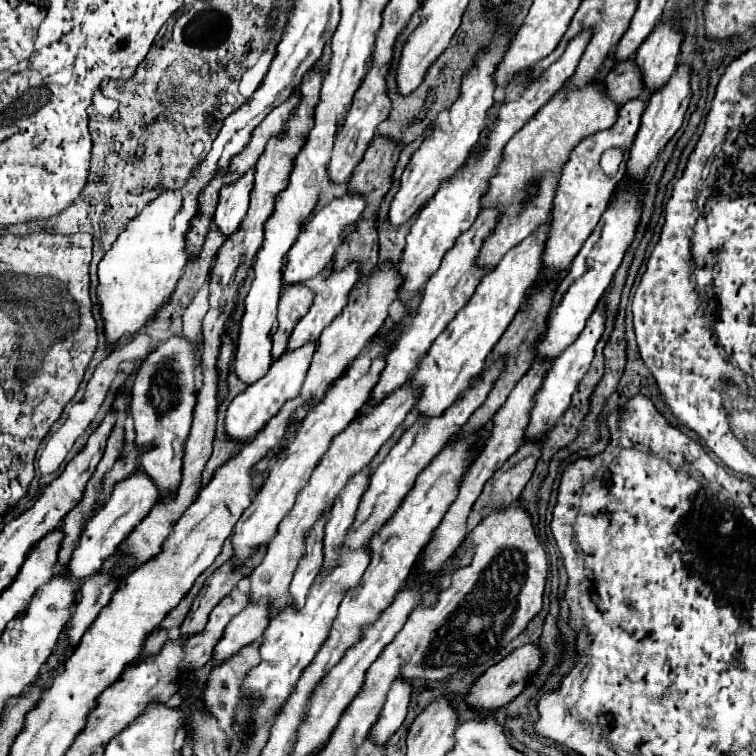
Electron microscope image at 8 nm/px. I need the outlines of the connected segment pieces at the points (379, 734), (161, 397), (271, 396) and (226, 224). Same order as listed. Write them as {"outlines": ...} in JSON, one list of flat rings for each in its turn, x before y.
{"outlines":[[[399,677,399,681,395,681,395,685,391,685,383,711,371,729,373,743,377,741,379,745,385,745,387,739,401,727,401,723,407,715,411,691,413,691,413,681,407,677]],[[171,337,161,343,139,367,133,381,133,419,137,443,153,443,153,449,143,453,143,471,149,473,151,481,159,491,159,501,175,497,181,481,181,459,185,453,185,441,189,437,195,397,195,345,183,337]],[[301,345,299,349,295,349,295,353,283,353,279,359,275,359,267,371,265,377,261,377,257,383,249,385,243,393,239,393,229,409,227,409,227,433,233,437,233,439,251,439,255,437,265,425,267,421,279,413,279,409,283,407,283,403,287,399,293,399,299,389,301,389,301,383,307,375,307,369,309,369,309,363,311,363,311,357,313,357,313,351,315,351,315,345]],[[255,167,219,191,215,223,225,235,231,235,231,233,235,233,235,229,239,229,239,223,243,221,243,217,249,209,249,193,253,189,253,173,255,173]]]}

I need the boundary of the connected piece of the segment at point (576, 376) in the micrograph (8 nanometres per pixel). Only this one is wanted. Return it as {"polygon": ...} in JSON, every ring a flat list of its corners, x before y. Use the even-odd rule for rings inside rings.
{"polygon":[[597,307,591,313,591,317,587,319,587,325,579,333,579,337,569,345,569,349,565,349,559,355,559,359,553,361,553,367,547,373,541,391,535,395,535,407,531,411,531,421,529,421,529,427,525,431,525,439,533,439,533,437,539,437,539,435,545,435,549,429,553,429,553,425,559,421,559,417,563,417,563,413,567,411,567,407,571,403,571,395,577,389,577,383,587,373,587,369,589,369,591,361,593,361,595,345,599,343,603,331,605,331,605,309]]}

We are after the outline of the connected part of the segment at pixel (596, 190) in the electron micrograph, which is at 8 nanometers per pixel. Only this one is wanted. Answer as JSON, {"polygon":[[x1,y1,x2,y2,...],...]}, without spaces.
{"polygon":[[635,99,627,101,619,109,619,117,611,129,605,129,601,133,593,133,591,137,585,137,579,141,579,145,571,151,571,157,567,159,567,165,563,165,563,173,559,179,559,189,553,201,553,221,551,221,551,235,547,239,545,247,545,257,543,257,543,279,549,277,549,273,557,273,569,267,573,261,575,253,579,253,579,245,591,235,591,229,599,223,599,217,609,205,609,199,613,197,613,191,617,183,625,177,625,165,627,165,627,155,623,163,619,165,619,171,613,177,607,177,599,165,601,155,611,149,611,147,631,147,631,141,635,141,635,133,639,129,641,115,645,111,645,101]]}

